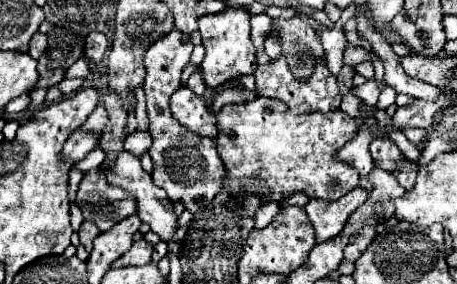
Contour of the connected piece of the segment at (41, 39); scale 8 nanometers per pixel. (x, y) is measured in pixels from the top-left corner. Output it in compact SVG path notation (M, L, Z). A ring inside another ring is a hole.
M37 32L37 34L33 36L33 40L31 40L29 54L31 54L35 60L39 60L39 58L41 58L41 54L45 52L45 48L47 48L47 34Z

